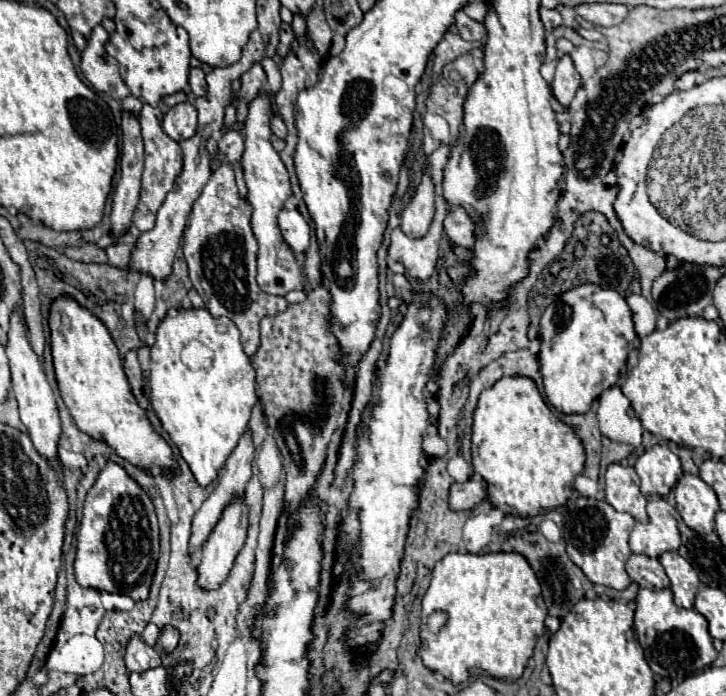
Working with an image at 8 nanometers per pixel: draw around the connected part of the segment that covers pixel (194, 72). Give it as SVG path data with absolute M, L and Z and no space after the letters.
M191 69L189 71L189 87L197 97L203 97L207 91L207 83L205 83L205 73L201 69Z

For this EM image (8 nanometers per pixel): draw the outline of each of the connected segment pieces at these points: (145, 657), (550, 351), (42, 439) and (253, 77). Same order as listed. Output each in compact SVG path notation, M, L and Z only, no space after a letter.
M133 635L129 645L127 645L125 663L127 663L129 671L141 673L141 671L147 671L147 669L161 665L161 659L159 659L159 653L153 647L145 645L139 635Z
M585 283L579 285L563 295L557 297L541 315L539 321L539 363L541 363L541 377L547 401L563 415L581 415L587 413L591 403L609 387L613 387L619 379L619 371L627 361L627 355L637 339L633 329L631 309L627 301L613 289L601 289L599 285Z
M19 313L11 317L11 331L9 331L9 343L7 343L7 357L11 365L11 379L13 379L13 395L19 403L19 413L21 421L27 427L27 433L35 445L35 449L41 453L41 457L49 463L51 469L59 465L57 461L57 445L61 439L61 421L59 421L59 411L55 405L53 389L47 383L47 377L43 373L43 367L37 359L37 355L31 349L29 343L29 333L27 327L21 319Z
M255 63L243 77L241 77L241 89L235 93L237 99L241 101L253 101L259 89L265 85L265 71L259 63Z

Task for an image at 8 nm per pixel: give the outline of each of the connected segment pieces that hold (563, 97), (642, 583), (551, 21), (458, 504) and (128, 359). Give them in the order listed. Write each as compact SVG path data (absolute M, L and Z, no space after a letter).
M563 55L557 61L557 69L555 69L555 77L551 83L551 91L557 97L557 101L567 107L571 103L571 99L575 97L575 91L581 85L581 77L573 67L573 61L569 55Z
M631 555L627 561L627 573L631 581L639 583L639 587L647 589L663 589L669 587L669 577L663 571L663 565L657 559L647 555Z
M541 9L539 15L541 15L541 21L543 21L545 31L551 31L551 29L555 29L555 27L561 25L561 15L555 9Z
M473 475L465 483L453 483L449 489L449 509L451 511L471 511L485 499L485 481Z
M127 351L125 353L123 367L125 367L125 375L127 375L129 383L131 383L131 389L133 391L143 389L143 371L141 371L141 365L137 361L137 351Z

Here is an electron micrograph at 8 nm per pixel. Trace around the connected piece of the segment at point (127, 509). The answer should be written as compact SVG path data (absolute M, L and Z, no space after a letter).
M109 461L83 503L83 519L77 531L77 557L73 565L75 579L81 587L99 593L119 593L133 601L145 601L149 597L157 559L159 527L155 507L149 495L125 473L125 469Z

